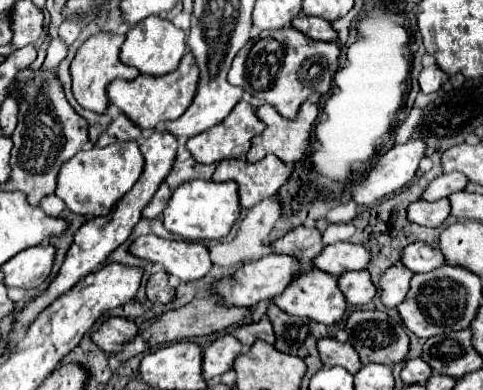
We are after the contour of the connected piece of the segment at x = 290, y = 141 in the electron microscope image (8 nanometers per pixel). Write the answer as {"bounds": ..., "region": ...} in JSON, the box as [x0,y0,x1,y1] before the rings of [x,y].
{"bounds":[248,101,318,163],"region":[[[304,101],[300,105],[300,111],[298,111],[298,117],[296,119],[284,119],[272,105],[264,103],[256,109],[256,115],[258,119],[266,125],[266,129],[252,137],[252,147],[248,151],[248,161],[250,163],[256,163],[260,161],[262,157],[266,157],[268,153],[276,155],[280,161],[284,163],[296,163],[298,159],[302,159],[302,155],[306,153],[308,145],[310,145],[310,133],[314,129],[314,123],[316,123],[316,117],[318,117],[318,105],[316,103],[310,103],[310,101]]]}

